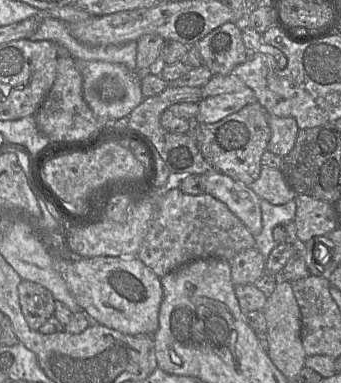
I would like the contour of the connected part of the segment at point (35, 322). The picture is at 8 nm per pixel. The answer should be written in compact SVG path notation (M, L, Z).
M22 280L18 285L18 295L29 327L39 331L47 319L54 315L56 300L52 293L38 283Z

